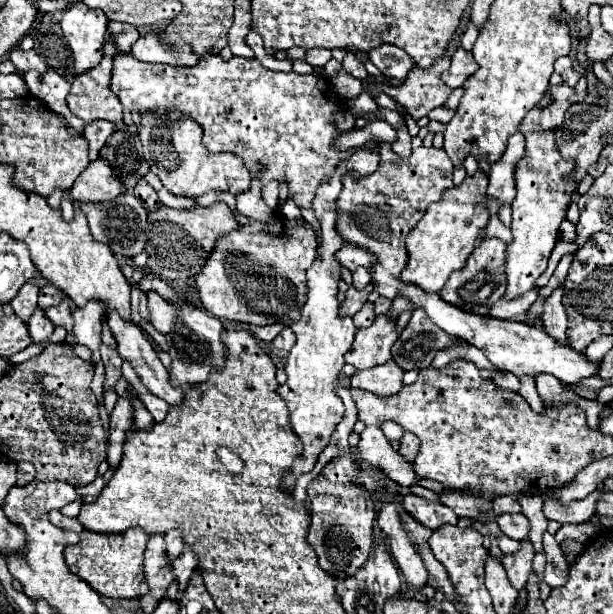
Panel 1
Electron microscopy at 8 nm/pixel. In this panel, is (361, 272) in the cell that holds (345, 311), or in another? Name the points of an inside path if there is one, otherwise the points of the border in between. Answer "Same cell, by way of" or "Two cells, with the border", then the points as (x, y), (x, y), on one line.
Two cells, with the border (352, 285), (358, 291), (363, 291), (364, 289), (367, 289), (367, 286), (371, 285)

